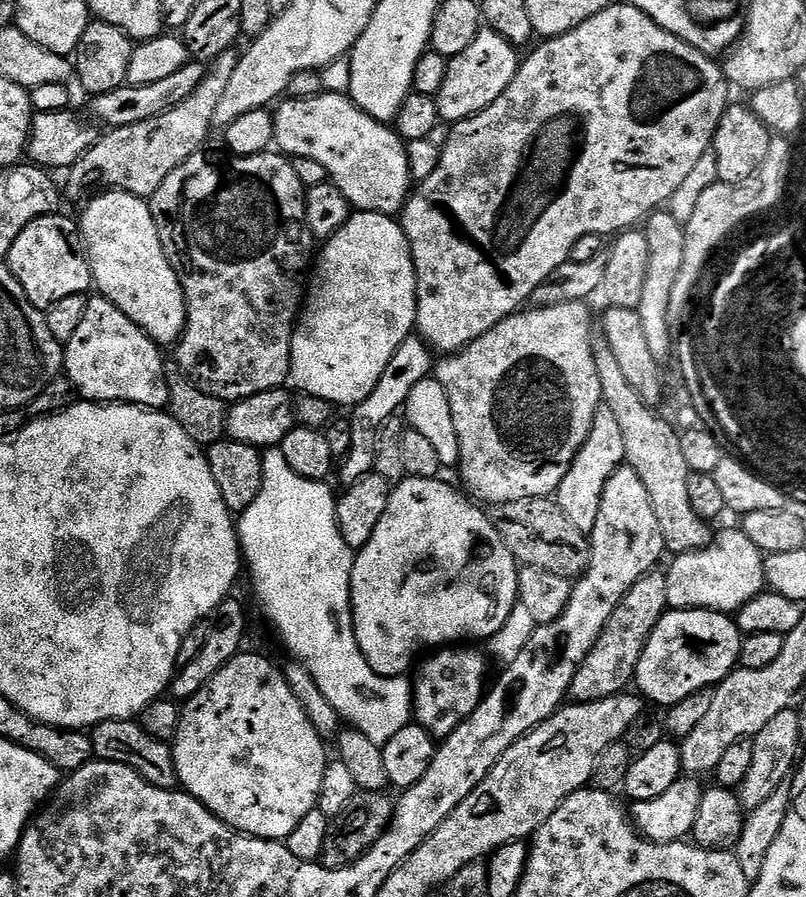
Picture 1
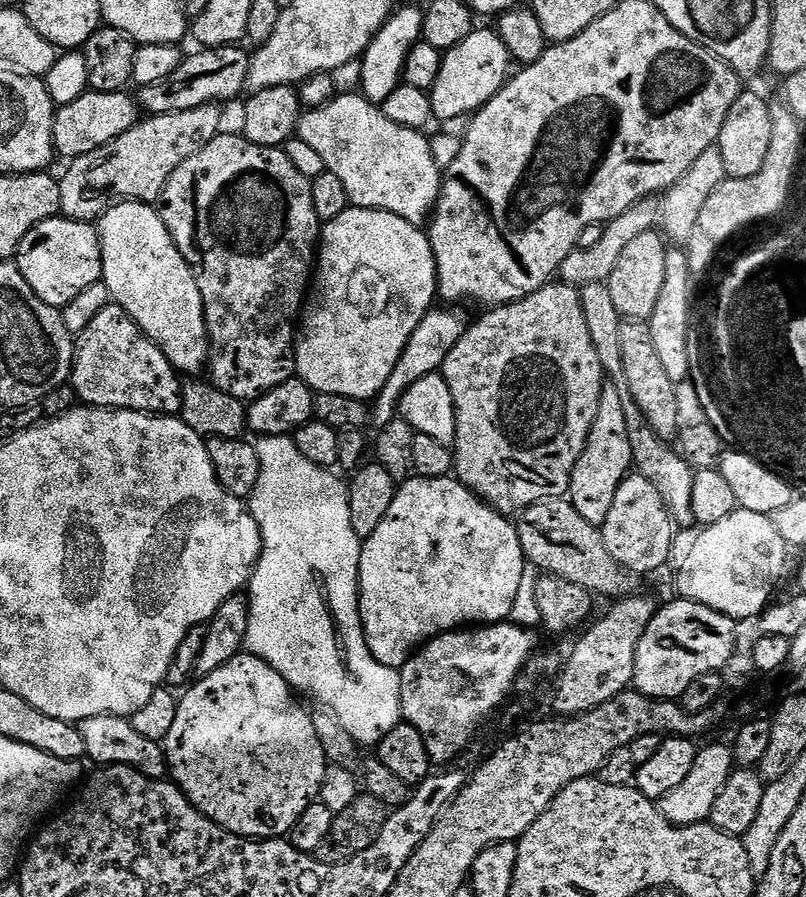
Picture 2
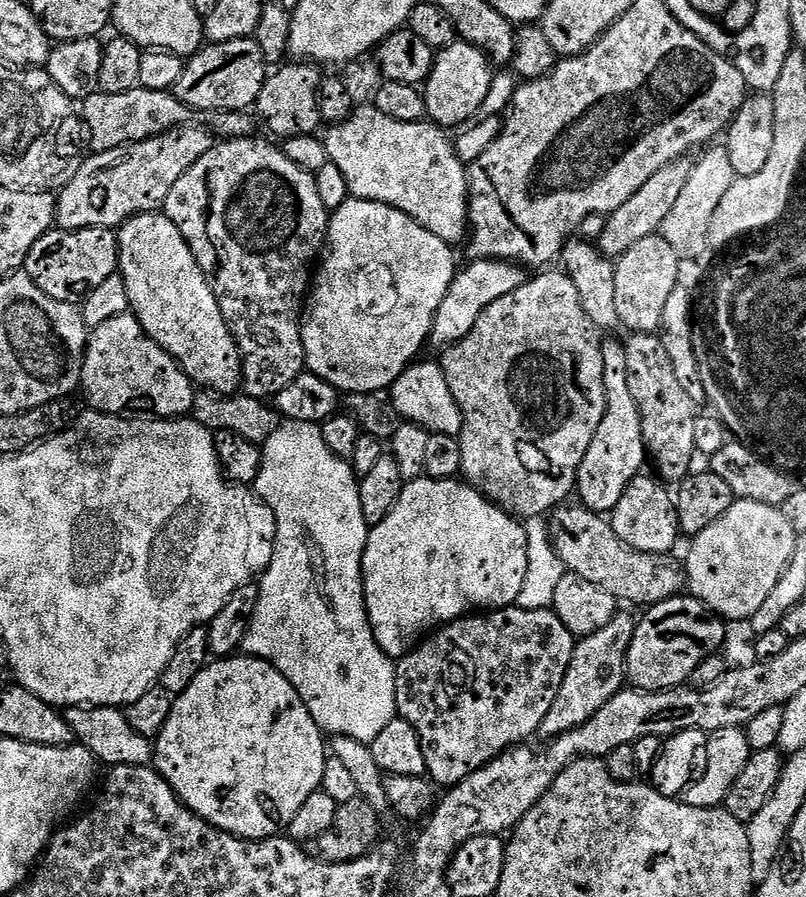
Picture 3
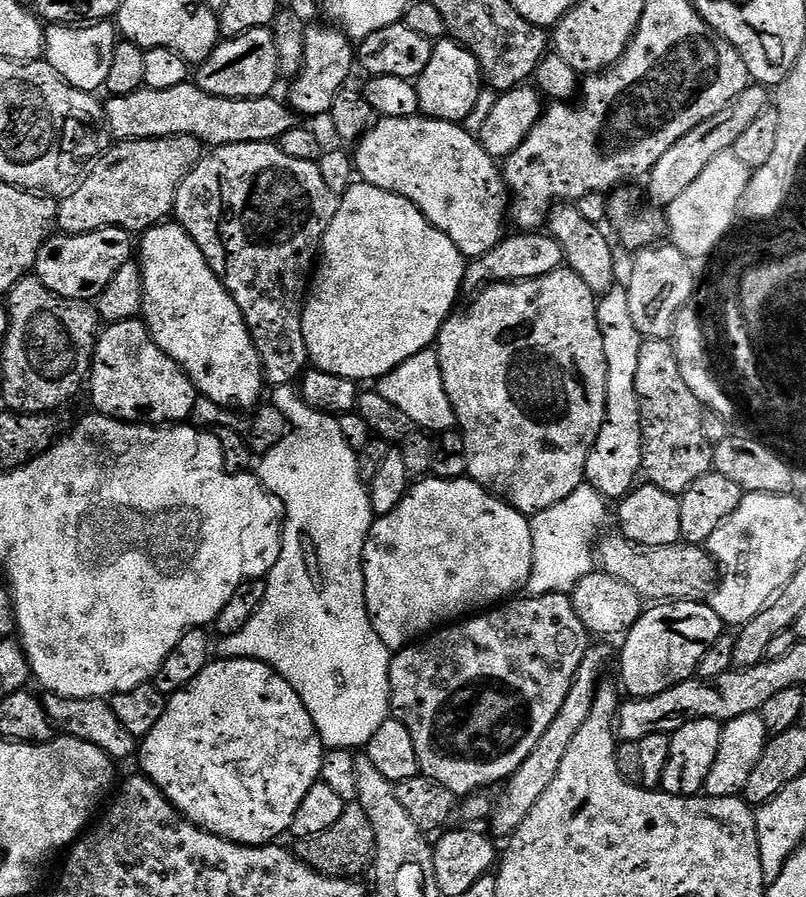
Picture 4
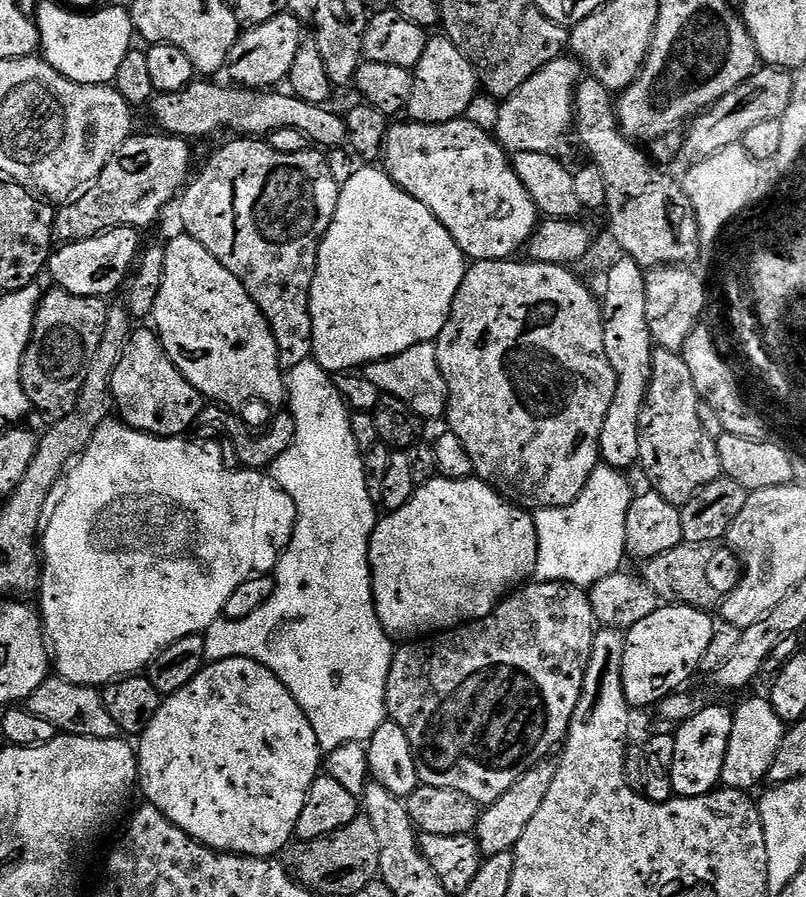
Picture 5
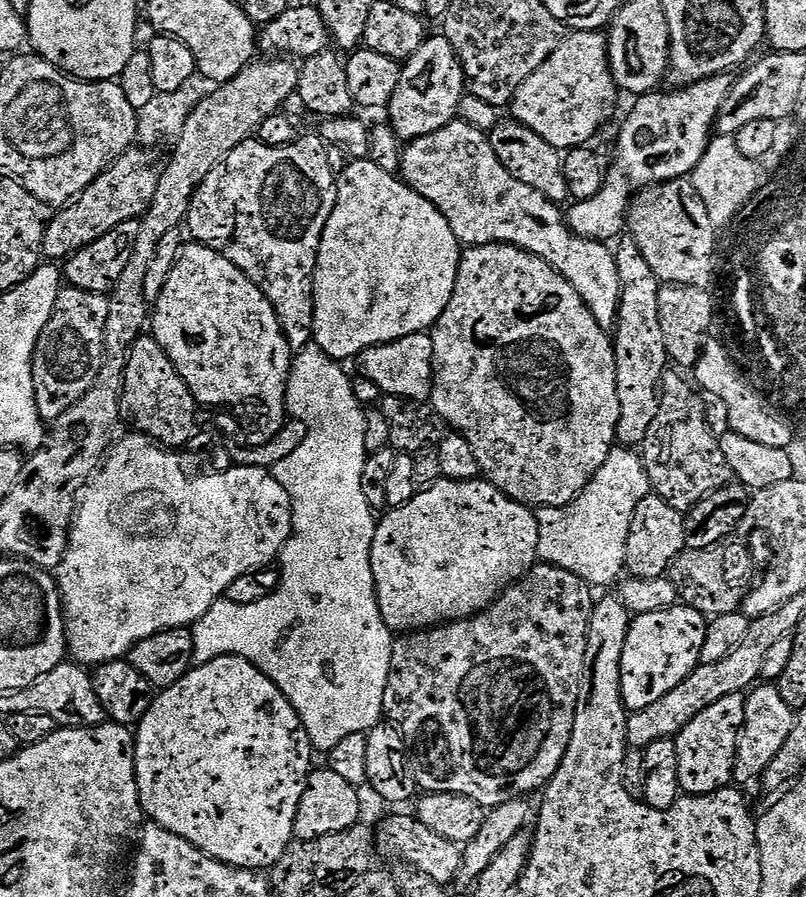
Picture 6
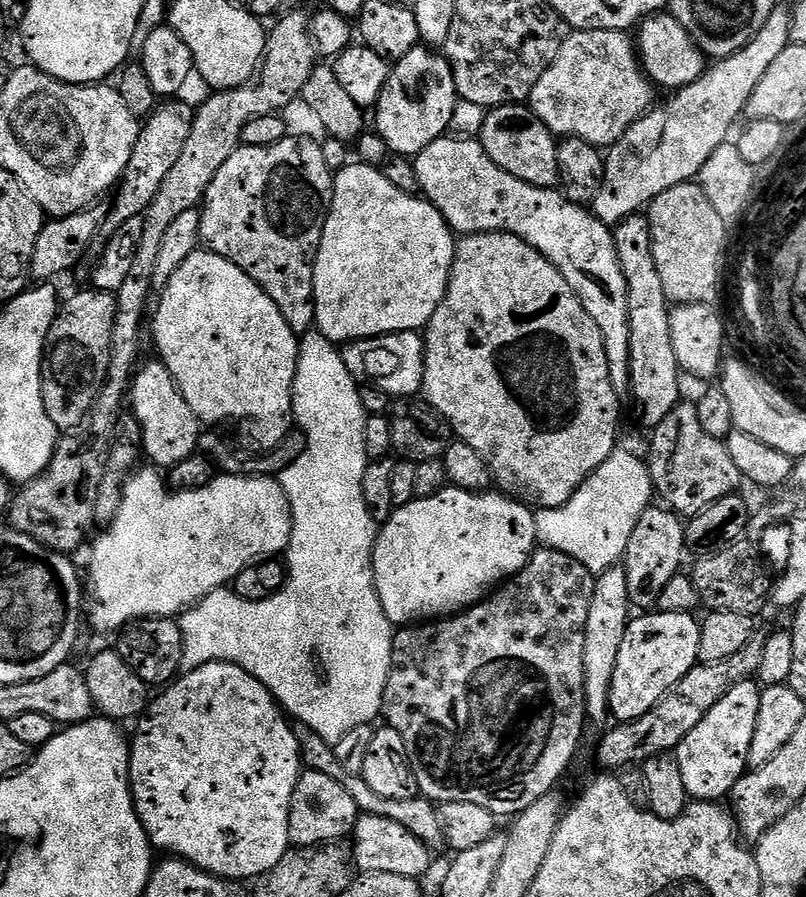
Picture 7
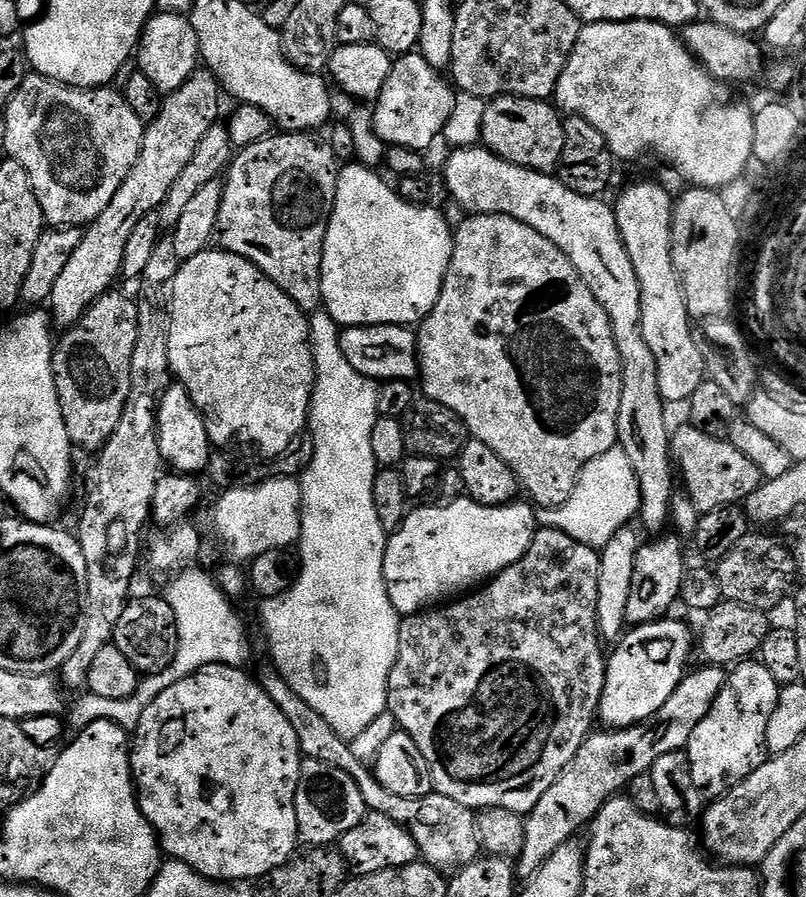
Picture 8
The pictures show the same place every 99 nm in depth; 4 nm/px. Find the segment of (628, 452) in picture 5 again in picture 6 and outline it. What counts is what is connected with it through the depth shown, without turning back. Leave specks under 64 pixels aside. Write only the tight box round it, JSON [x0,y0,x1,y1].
[614,238,670,446]

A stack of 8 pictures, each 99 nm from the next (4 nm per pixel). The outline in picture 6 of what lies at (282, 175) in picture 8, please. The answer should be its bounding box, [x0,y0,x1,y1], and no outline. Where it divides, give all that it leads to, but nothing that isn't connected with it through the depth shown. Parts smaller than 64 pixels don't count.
[186,135,338,350]

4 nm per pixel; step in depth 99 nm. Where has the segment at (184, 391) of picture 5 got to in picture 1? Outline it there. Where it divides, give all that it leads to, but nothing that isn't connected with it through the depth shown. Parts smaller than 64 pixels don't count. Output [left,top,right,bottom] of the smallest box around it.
[63,298,169,410]

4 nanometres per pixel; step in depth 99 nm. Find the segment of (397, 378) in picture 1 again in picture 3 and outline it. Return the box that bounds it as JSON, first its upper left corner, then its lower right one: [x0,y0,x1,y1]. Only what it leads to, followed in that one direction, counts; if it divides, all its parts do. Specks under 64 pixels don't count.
[430,259,530,350]

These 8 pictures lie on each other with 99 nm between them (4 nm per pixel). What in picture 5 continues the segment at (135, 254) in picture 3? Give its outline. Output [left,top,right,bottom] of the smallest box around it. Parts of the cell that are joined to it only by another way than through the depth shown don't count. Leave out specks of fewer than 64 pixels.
[150,234,286,429]

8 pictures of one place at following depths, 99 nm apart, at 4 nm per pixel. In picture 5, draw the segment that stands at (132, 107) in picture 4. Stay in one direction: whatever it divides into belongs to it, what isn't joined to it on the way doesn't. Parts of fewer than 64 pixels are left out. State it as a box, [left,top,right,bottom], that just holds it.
[150,78,348,150]

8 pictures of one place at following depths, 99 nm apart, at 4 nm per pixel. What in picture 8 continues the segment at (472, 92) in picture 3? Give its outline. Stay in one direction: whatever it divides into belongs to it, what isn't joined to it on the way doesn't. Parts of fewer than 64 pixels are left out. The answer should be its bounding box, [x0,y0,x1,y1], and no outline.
[374,50,454,150]

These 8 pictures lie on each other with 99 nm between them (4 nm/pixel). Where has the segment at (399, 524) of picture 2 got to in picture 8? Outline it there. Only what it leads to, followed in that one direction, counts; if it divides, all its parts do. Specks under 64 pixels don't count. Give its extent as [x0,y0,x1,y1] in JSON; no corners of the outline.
[384,498,538,617]

